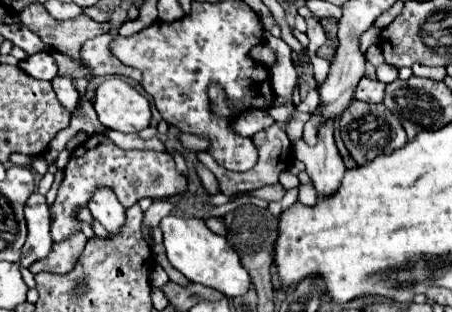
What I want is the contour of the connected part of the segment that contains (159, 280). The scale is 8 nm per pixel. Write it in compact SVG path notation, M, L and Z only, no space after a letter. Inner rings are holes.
M153 265L153 269L151 269L151 285L153 287L163 287L167 281L169 281L169 277L163 271L163 267L161 265Z

